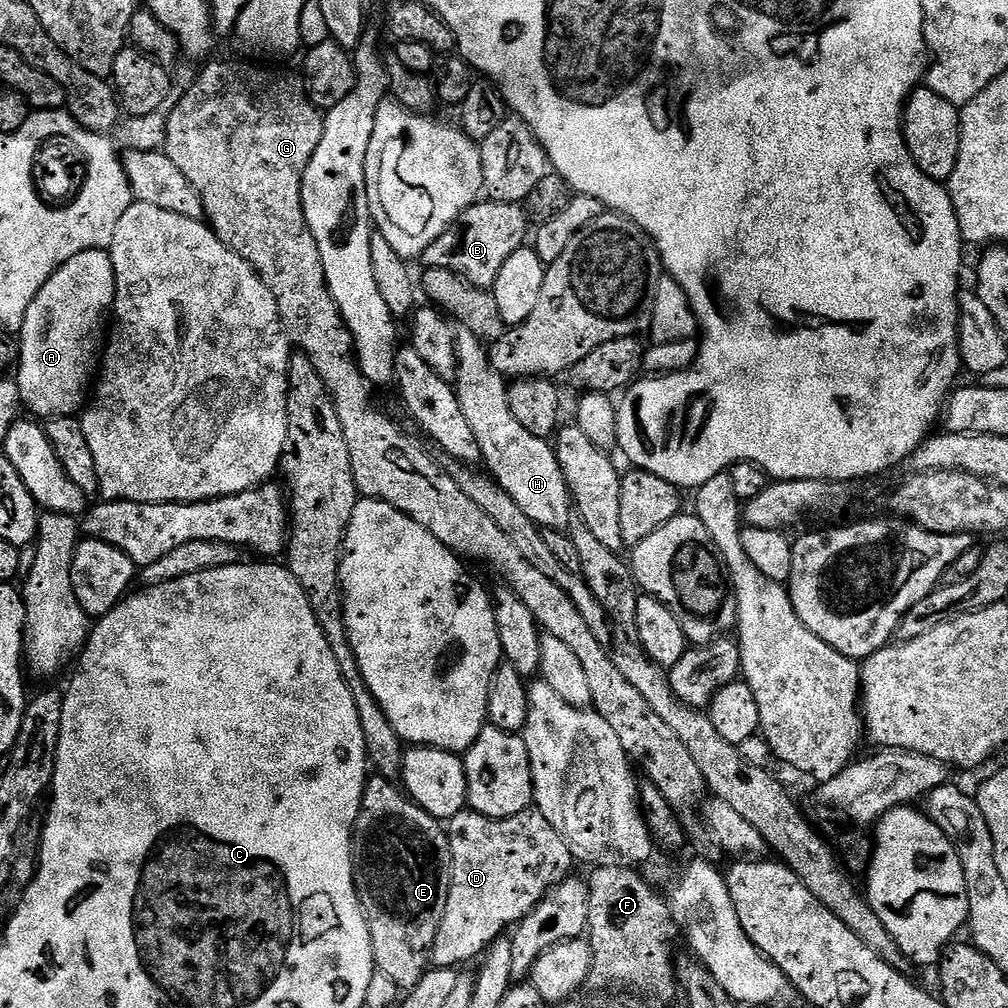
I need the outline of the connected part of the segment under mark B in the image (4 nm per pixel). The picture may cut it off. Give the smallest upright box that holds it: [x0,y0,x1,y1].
[422,199,530,290]

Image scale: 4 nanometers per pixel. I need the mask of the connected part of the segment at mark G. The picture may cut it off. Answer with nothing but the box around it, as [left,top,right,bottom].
[162,63,718,858]

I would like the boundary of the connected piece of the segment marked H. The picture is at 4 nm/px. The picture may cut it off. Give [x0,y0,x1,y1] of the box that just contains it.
[454,327,574,529]

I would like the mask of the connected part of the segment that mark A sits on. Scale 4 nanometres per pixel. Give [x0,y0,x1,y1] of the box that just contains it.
[14,248,116,418]

